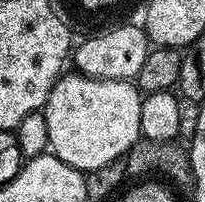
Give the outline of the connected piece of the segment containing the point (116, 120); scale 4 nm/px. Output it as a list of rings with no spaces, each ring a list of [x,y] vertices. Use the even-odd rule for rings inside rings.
[[[71,70],[59,77],[41,111],[54,156],[84,174],[126,157],[141,137],[140,89],[130,80],[94,80]]]

